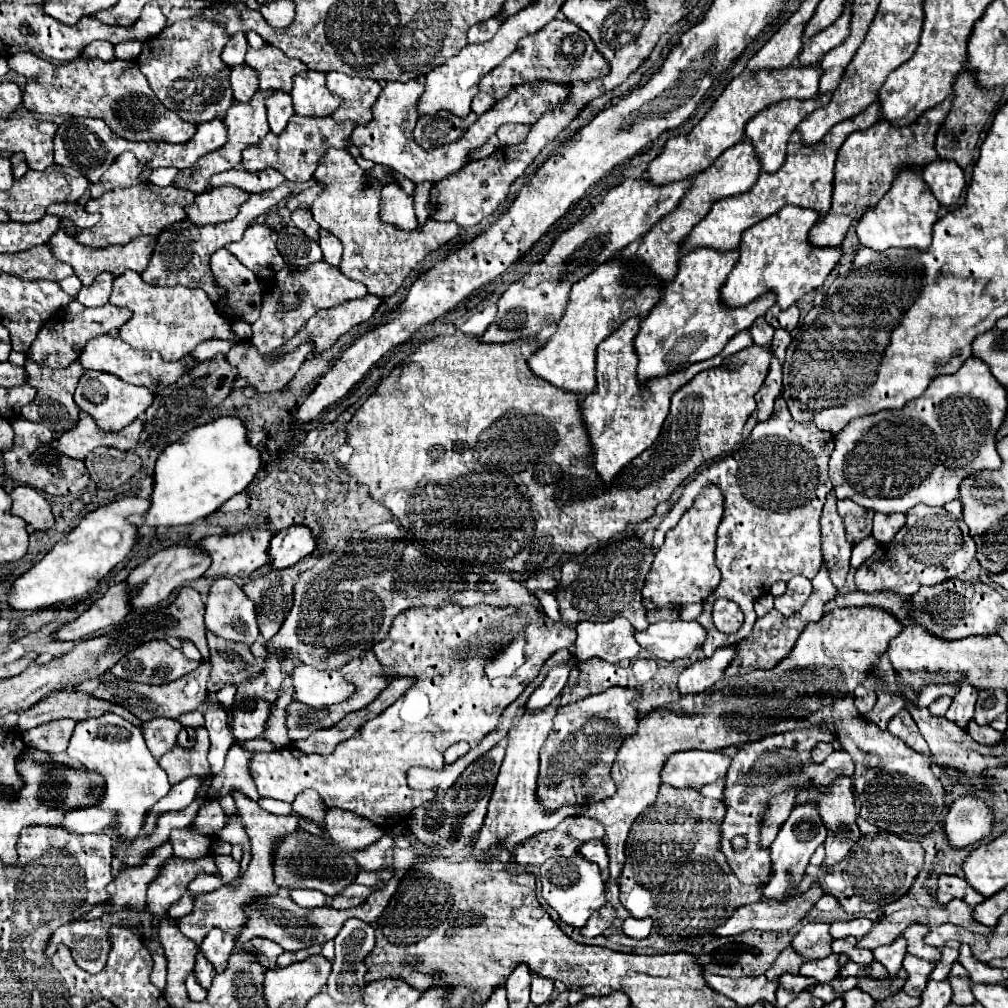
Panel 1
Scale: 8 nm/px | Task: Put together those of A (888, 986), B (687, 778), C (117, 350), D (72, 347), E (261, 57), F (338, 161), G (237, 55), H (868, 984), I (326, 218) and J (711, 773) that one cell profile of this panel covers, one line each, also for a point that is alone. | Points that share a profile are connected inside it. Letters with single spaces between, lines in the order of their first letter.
A H
B J
C
D
E
F I
G

